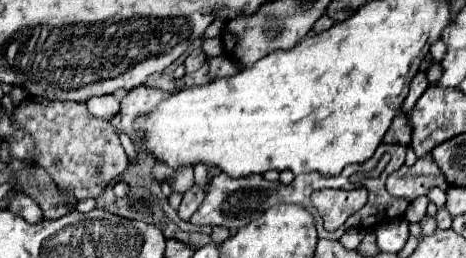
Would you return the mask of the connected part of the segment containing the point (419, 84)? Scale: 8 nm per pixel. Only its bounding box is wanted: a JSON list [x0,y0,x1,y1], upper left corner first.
[403,70,429,112]

